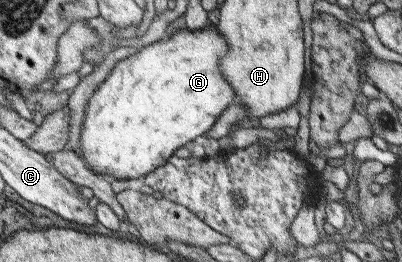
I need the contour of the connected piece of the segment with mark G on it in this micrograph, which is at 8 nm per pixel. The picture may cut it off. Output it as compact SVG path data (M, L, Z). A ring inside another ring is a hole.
M183 28L167 41L144 45L137 52L117 61L87 101L76 154L91 167L92 173L116 180L137 179L163 166L163 161L171 157L175 149L209 130L215 118L233 103L235 89L220 70L220 61L227 51L227 43L216 29L188 31Z

